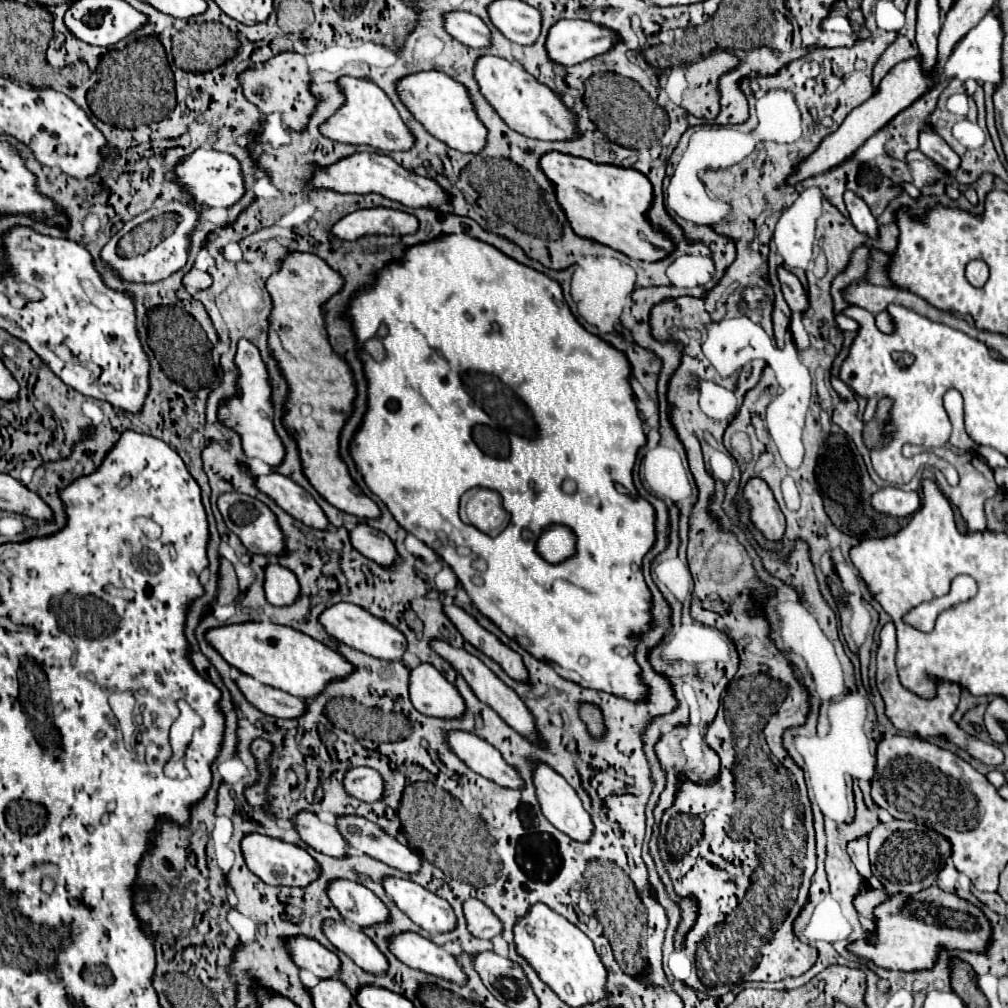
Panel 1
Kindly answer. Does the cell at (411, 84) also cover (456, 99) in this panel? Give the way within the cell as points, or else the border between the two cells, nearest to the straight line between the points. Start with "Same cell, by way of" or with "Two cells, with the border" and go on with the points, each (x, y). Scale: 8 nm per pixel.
Same cell, by way of (434, 91)

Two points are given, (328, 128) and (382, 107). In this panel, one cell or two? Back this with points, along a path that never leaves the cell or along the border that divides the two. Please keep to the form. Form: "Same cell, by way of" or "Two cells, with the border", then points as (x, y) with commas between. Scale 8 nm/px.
Same cell, by way of (357, 115)

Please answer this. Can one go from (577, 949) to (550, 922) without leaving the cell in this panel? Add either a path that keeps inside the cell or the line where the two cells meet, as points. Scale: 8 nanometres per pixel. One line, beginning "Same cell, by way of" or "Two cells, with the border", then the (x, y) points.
Same cell, by way of (566, 933)

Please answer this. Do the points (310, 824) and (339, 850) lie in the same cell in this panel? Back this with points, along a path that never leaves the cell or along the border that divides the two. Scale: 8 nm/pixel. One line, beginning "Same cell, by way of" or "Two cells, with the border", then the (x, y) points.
Same cell, by way of (321, 841)

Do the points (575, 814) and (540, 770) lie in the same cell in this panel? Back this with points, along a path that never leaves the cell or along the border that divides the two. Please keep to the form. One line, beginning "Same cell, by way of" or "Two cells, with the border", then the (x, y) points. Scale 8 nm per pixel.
Same cell, by way of (558, 791)

